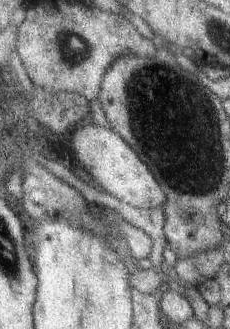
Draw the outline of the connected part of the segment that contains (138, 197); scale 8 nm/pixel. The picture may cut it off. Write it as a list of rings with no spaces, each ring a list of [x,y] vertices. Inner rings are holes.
[[[89,121],[72,132],[72,152],[86,172],[92,174],[100,188],[136,207],[163,207],[167,204],[168,194],[159,178],[146,165],[140,155],[128,145],[128,141],[113,128],[106,129]]]

